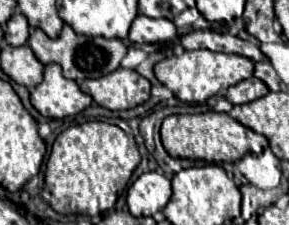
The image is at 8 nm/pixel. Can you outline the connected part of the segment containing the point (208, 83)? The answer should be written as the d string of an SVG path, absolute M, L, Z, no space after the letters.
M185 50L181 54L171 54L155 64L155 76L183 102L205 102L211 96L223 94L229 86L239 84L253 76L255 62L239 54L223 54L211 50Z

